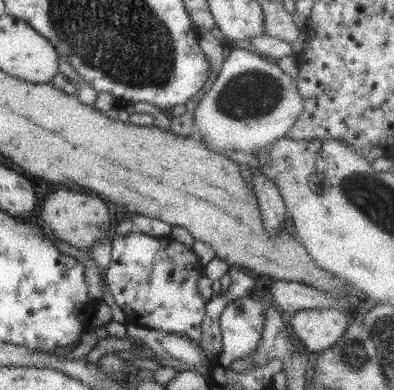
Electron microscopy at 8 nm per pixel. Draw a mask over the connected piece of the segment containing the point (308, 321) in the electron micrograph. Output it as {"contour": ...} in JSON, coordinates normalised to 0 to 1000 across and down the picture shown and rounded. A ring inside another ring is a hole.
{"contour":[[[782,792],[749,800],[731,833],[782,905],[810,908],[858,874],[883,818],[865,792]]]}

